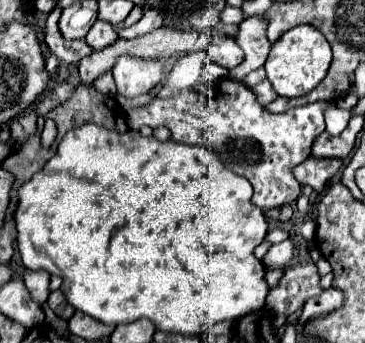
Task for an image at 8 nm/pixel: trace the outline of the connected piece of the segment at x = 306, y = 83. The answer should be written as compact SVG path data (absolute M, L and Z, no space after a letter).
M299 25L287 31L277 43L273 43L271 53L265 63L267 79L275 87L279 97L301 97L313 91L327 75L331 65L331 45L313 25Z

